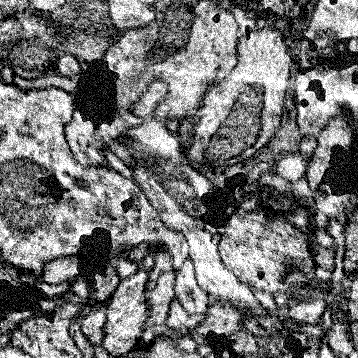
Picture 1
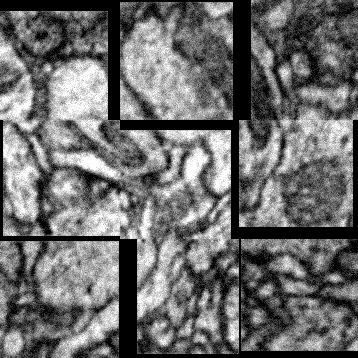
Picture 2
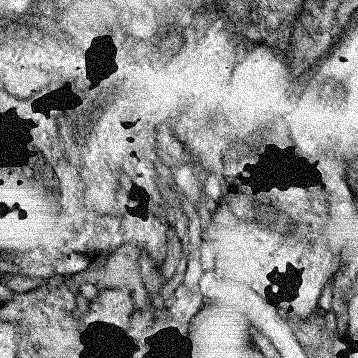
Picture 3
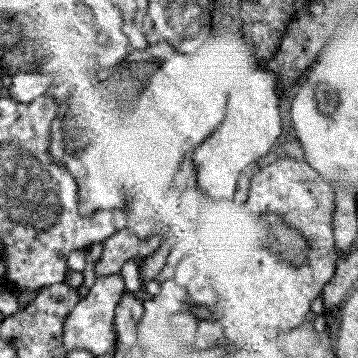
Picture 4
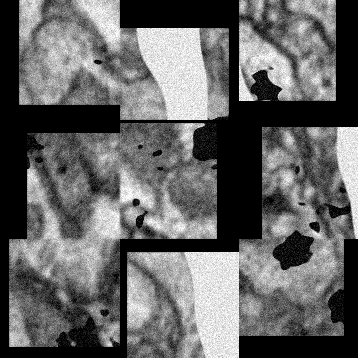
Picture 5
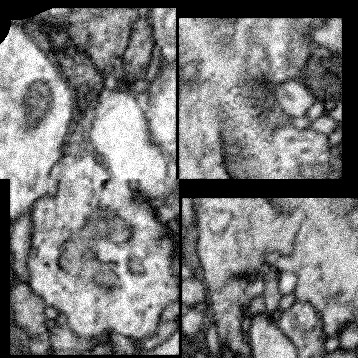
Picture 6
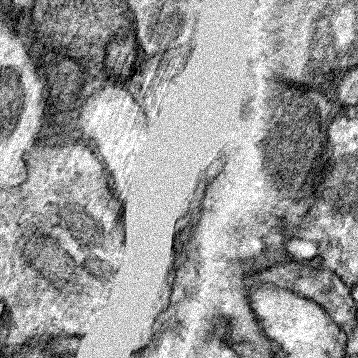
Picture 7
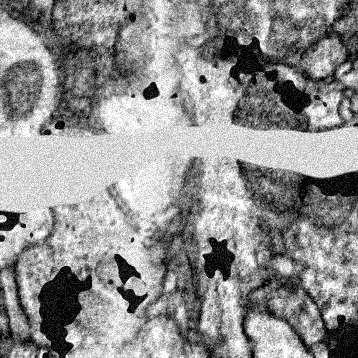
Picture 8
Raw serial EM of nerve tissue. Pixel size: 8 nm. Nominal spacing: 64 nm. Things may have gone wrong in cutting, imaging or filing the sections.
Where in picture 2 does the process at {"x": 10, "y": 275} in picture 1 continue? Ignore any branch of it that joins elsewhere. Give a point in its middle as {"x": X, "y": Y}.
{"x": 351, "y": 262}

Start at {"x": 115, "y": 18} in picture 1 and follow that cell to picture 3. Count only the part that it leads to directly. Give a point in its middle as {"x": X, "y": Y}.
{"x": 137, "y": 17}

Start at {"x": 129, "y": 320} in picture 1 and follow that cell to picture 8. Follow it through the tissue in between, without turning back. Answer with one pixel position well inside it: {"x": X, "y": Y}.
{"x": 278, "y": 350}

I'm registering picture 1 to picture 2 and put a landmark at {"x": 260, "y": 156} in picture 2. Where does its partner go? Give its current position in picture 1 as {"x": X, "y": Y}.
{"x": 91, "y": 152}

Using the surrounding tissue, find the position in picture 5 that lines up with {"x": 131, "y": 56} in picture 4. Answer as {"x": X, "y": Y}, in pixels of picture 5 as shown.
{"x": 23, "y": 268}

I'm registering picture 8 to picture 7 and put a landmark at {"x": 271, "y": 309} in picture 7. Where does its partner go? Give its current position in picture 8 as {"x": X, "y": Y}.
{"x": 256, "y": 330}

